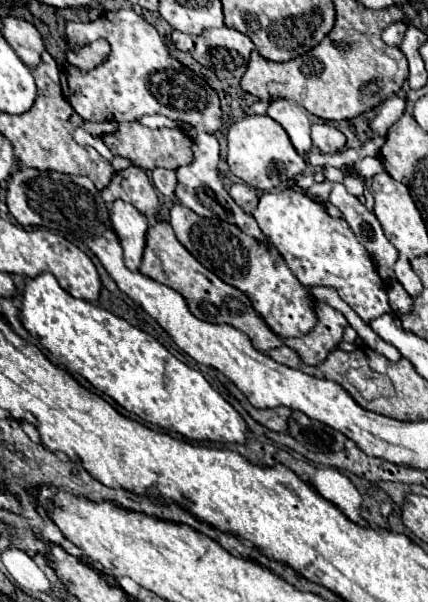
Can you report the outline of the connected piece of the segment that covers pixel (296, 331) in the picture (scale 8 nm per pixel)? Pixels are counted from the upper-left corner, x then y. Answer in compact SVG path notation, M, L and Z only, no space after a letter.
M180 203L170 209L170 225L178 241L206 269L250 297L254 309L280 337L302 337L316 325L316 315L312 309L314 299L308 295L308 289L294 277L274 247L264 247L242 233L236 225L230 225L222 219L200 217Z

